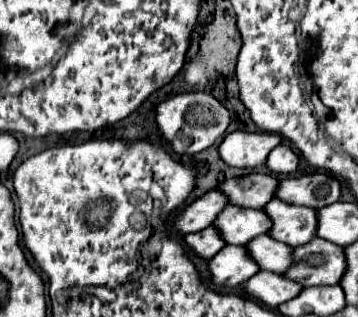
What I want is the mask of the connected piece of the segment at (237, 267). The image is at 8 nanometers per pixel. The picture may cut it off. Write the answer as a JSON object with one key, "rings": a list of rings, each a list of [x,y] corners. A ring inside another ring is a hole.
{"rings":[[[225,245],[213,259],[209,259],[211,281],[217,287],[237,287],[257,273],[257,265],[247,255],[245,247]]]}

